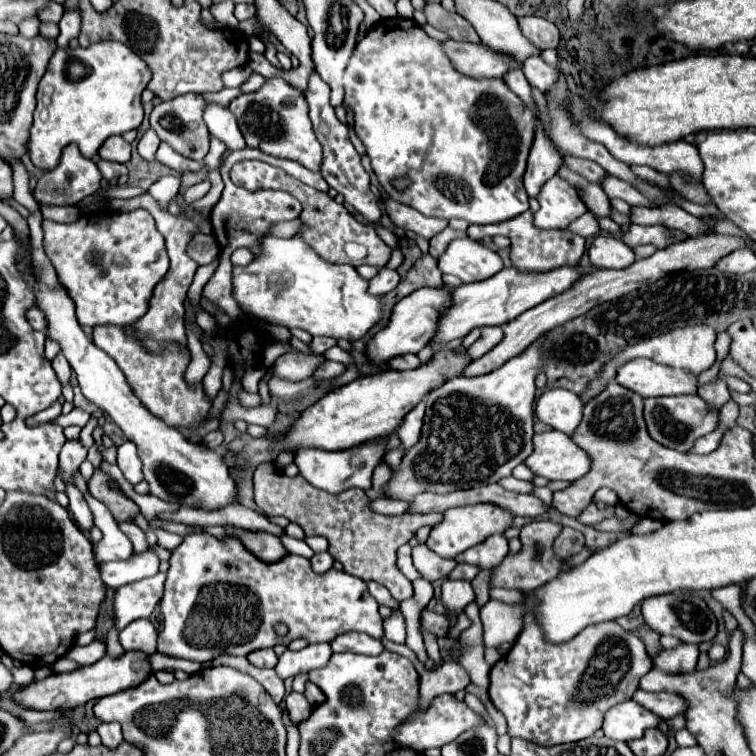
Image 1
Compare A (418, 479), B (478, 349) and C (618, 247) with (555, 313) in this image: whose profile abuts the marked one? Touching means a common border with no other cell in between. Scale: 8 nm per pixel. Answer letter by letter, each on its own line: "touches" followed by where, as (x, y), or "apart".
A: touches (501, 364)
B: touches (492, 347)
C: touches (616, 269)

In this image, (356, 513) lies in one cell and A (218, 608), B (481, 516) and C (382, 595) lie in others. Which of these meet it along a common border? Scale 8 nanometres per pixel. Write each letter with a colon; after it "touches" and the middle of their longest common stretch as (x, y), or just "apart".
A: touches (353, 576)
B: touches (438, 522)
C: touches (386, 588)

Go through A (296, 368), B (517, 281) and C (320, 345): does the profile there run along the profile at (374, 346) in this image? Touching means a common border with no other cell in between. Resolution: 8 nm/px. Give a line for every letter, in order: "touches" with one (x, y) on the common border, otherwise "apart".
A: apart
B: touches (441, 314)
C: apart

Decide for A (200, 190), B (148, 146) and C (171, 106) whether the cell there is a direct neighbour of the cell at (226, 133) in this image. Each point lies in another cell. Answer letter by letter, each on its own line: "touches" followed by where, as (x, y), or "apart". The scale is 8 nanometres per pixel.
A: apart
B: apart
C: touches (204, 121)

